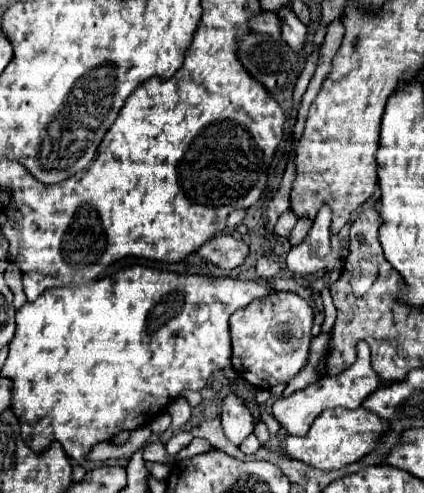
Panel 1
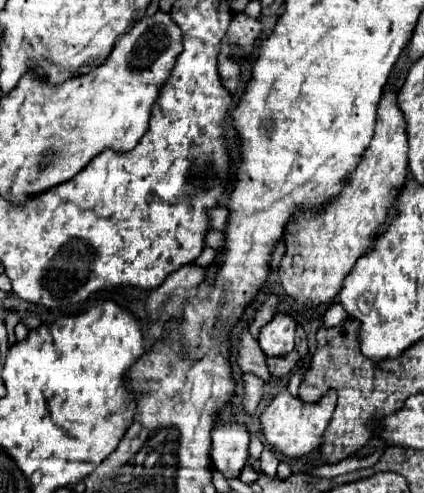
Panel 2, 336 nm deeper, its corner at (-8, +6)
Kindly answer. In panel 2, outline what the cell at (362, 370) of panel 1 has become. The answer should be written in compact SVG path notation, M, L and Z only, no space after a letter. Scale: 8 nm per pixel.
M282 389L270 401L270 405L262 411L262 415L260 415L260 431L264 433L266 443L274 451L282 453L288 459L300 459L306 453L310 453L312 449L322 445L322 435L324 435L324 431L326 431L326 427L328 427L328 423L332 419L334 405L336 405L336 391L328 391L326 397L320 399L320 403L310 405L310 403L304 403L304 401L292 397L286 389Z

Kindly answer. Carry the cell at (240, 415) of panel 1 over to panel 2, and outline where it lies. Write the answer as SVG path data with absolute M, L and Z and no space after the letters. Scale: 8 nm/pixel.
M218 425L212 431L212 461L214 467L226 477L240 477L248 463L250 435L242 425Z

